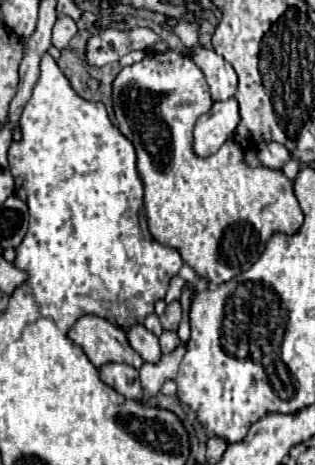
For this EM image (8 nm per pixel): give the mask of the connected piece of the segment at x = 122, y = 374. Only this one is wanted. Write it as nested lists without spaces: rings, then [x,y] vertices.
[[[105,363],[99,367],[99,377],[103,383],[111,385],[115,391],[131,399],[141,399],[139,371],[127,363]]]

